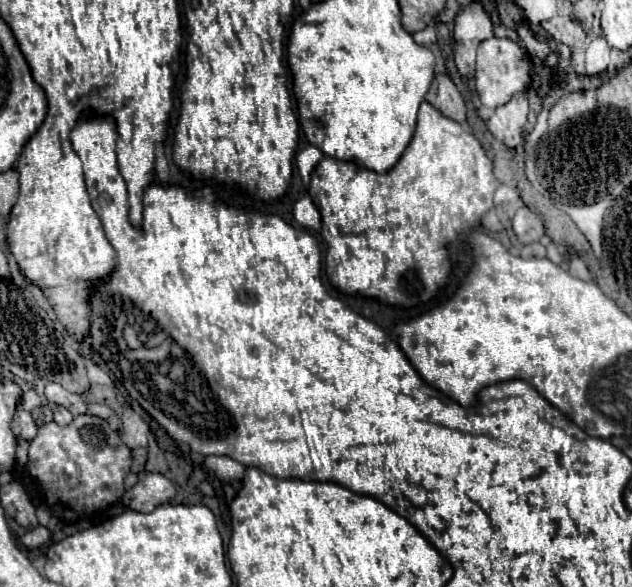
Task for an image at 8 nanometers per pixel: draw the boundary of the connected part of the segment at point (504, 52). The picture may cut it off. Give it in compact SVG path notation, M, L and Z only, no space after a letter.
M486 39L478 47L478 59L476 59L476 91L480 97L480 103L488 109L496 109L510 101L510 97L518 91L524 91L530 83L530 59L526 49L522 49L518 43L510 39Z

